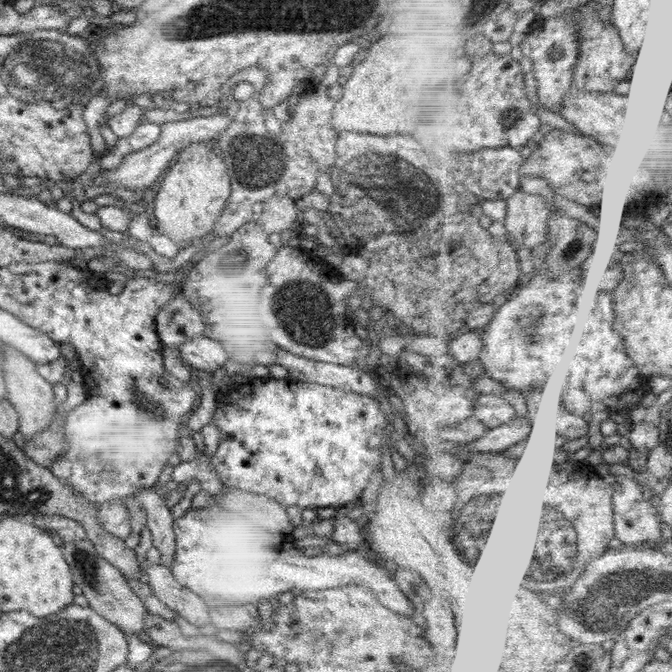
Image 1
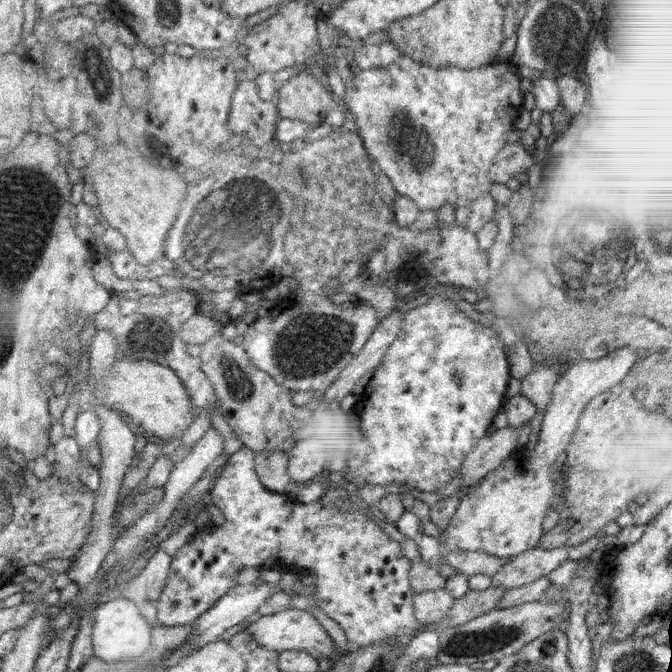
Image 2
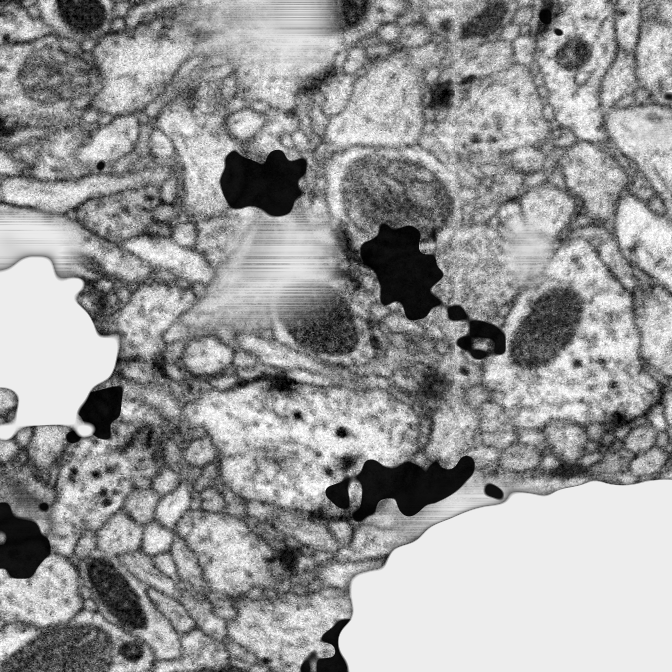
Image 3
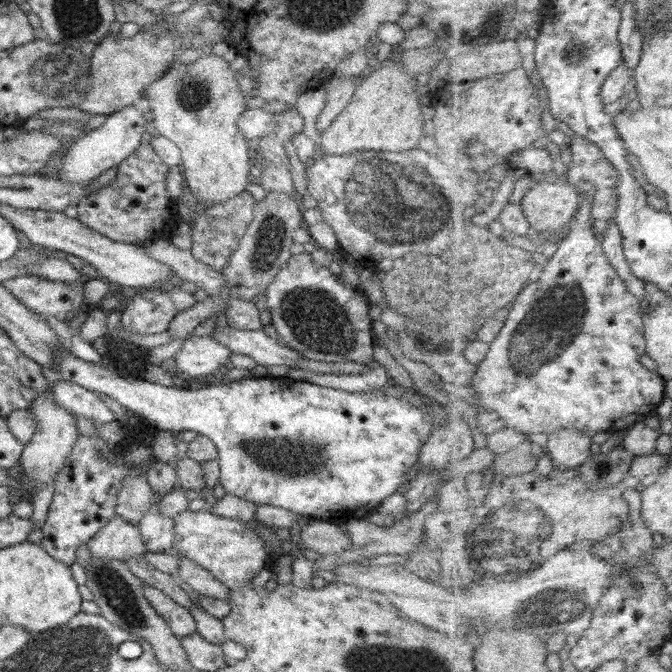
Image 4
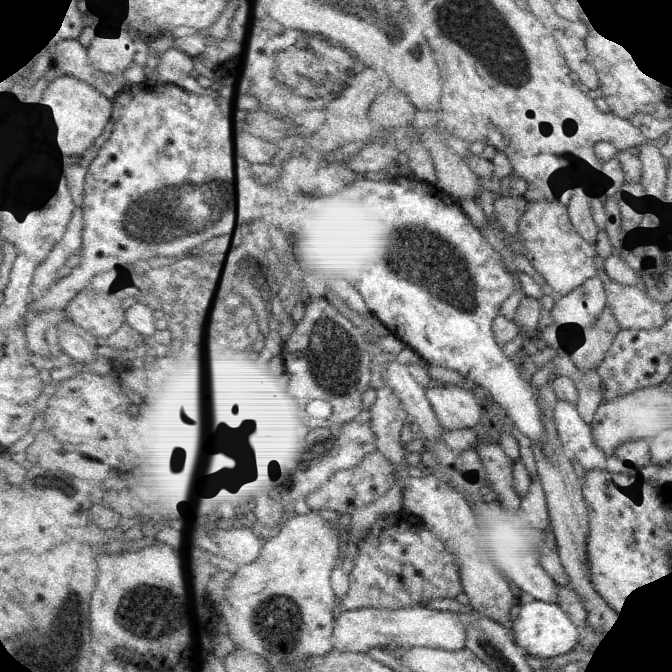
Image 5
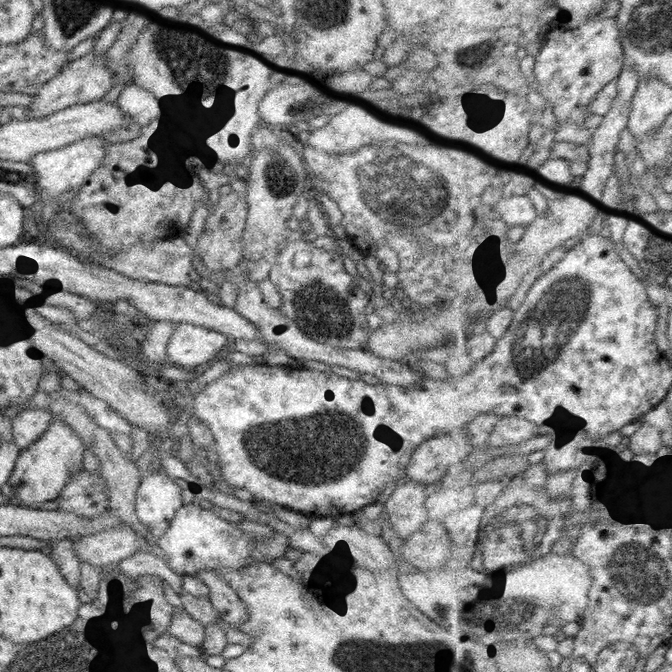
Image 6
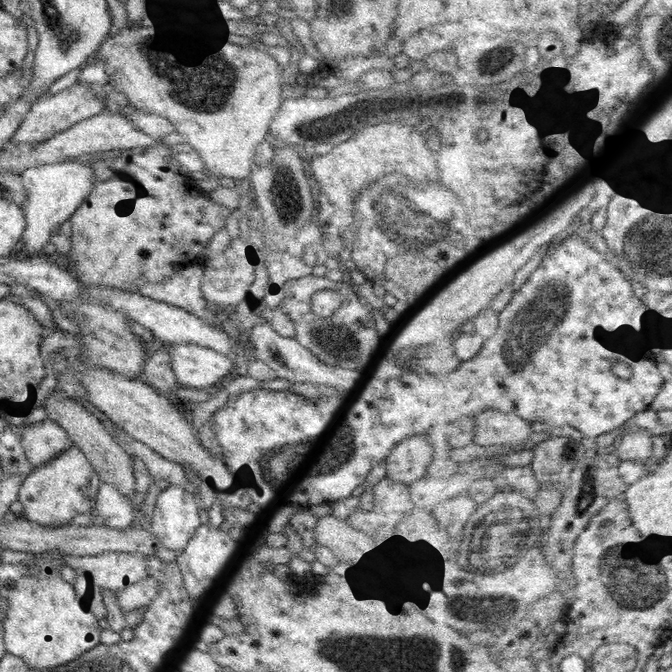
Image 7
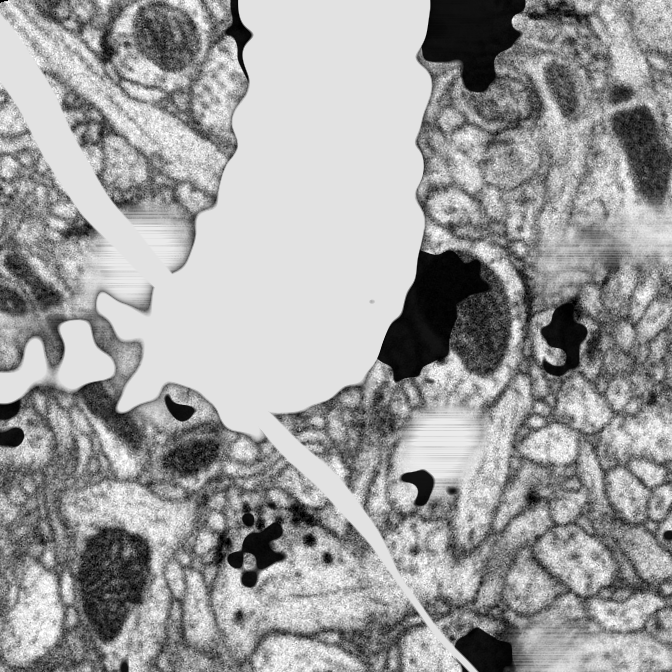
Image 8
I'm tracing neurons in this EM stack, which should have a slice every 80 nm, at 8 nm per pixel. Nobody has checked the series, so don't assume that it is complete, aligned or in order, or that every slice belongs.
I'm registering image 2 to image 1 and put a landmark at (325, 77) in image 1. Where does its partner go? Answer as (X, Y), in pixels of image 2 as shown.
(96, 243)

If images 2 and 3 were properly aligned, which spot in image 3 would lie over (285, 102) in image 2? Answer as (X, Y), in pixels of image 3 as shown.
(532, 199)

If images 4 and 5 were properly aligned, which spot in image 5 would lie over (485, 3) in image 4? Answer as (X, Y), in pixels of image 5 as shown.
(28, 509)

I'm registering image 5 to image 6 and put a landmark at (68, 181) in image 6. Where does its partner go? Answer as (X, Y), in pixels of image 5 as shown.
(453, 617)

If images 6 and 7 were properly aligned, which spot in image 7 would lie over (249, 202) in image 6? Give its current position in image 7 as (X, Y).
(259, 232)

